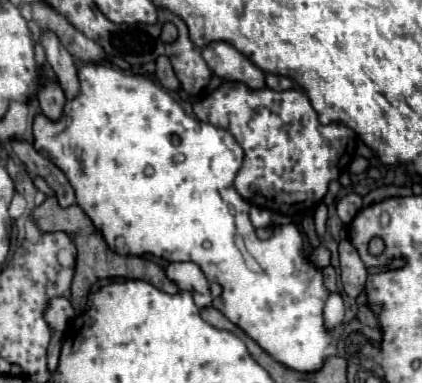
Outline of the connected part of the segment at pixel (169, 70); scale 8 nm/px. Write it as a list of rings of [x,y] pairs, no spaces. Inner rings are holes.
[[[159,57],[157,59],[157,69],[155,69],[155,75],[159,79],[159,83],[165,87],[165,89],[179,89],[179,81],[173,73],[173,67],[169,63],[167,57]]]

